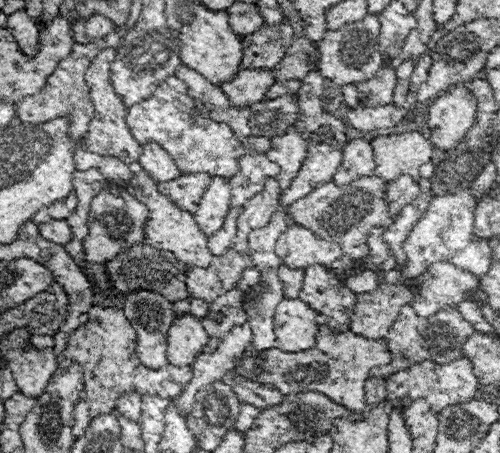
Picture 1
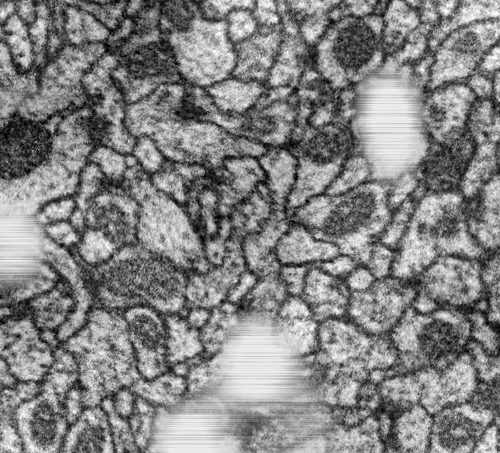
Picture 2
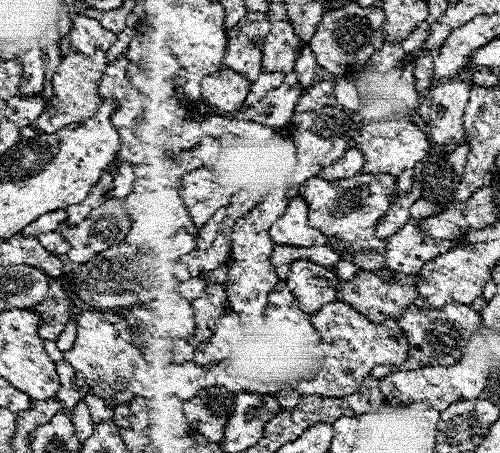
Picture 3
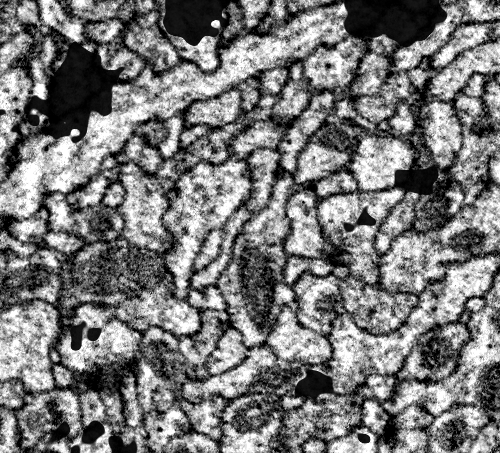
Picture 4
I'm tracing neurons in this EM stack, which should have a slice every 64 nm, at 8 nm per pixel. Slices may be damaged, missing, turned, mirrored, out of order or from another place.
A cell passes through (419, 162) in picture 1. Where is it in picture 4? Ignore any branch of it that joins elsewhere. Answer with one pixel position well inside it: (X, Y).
(380, 161)

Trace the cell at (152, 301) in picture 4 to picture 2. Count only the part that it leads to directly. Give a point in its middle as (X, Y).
(182, 341)

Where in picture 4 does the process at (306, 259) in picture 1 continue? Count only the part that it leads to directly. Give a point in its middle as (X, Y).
(306, 240)

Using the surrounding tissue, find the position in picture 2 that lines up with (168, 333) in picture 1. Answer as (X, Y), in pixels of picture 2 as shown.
(164, 343)

